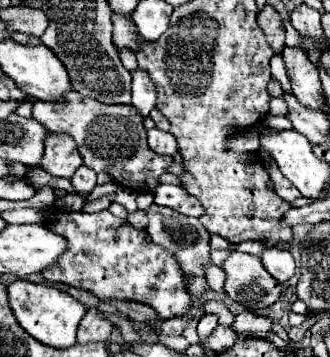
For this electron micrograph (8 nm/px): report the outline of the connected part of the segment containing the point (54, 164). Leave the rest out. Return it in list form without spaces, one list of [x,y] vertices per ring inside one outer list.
[[[47,132],[45,154],[41,168],[55,178],[71,178],[73,172],[83,164],[75,140],[69,134]]]

